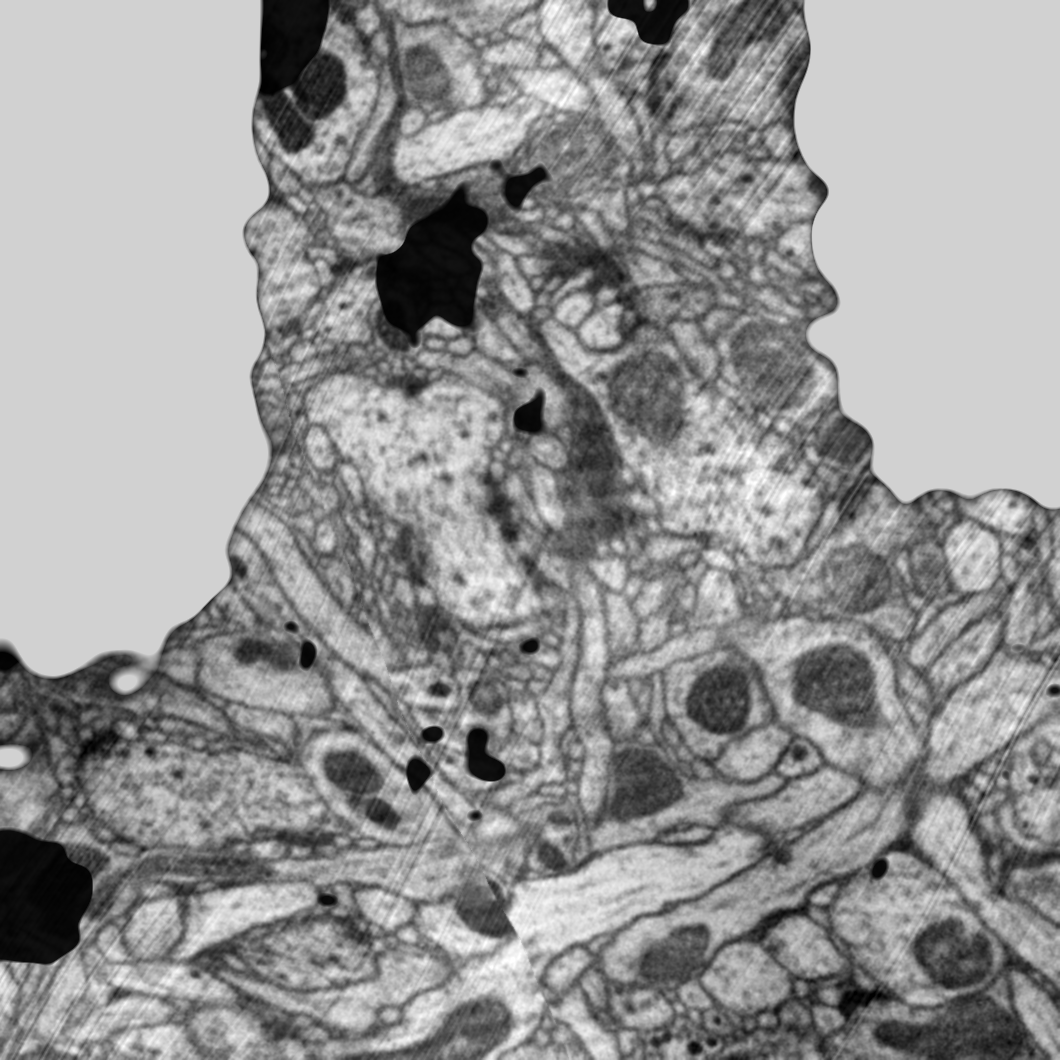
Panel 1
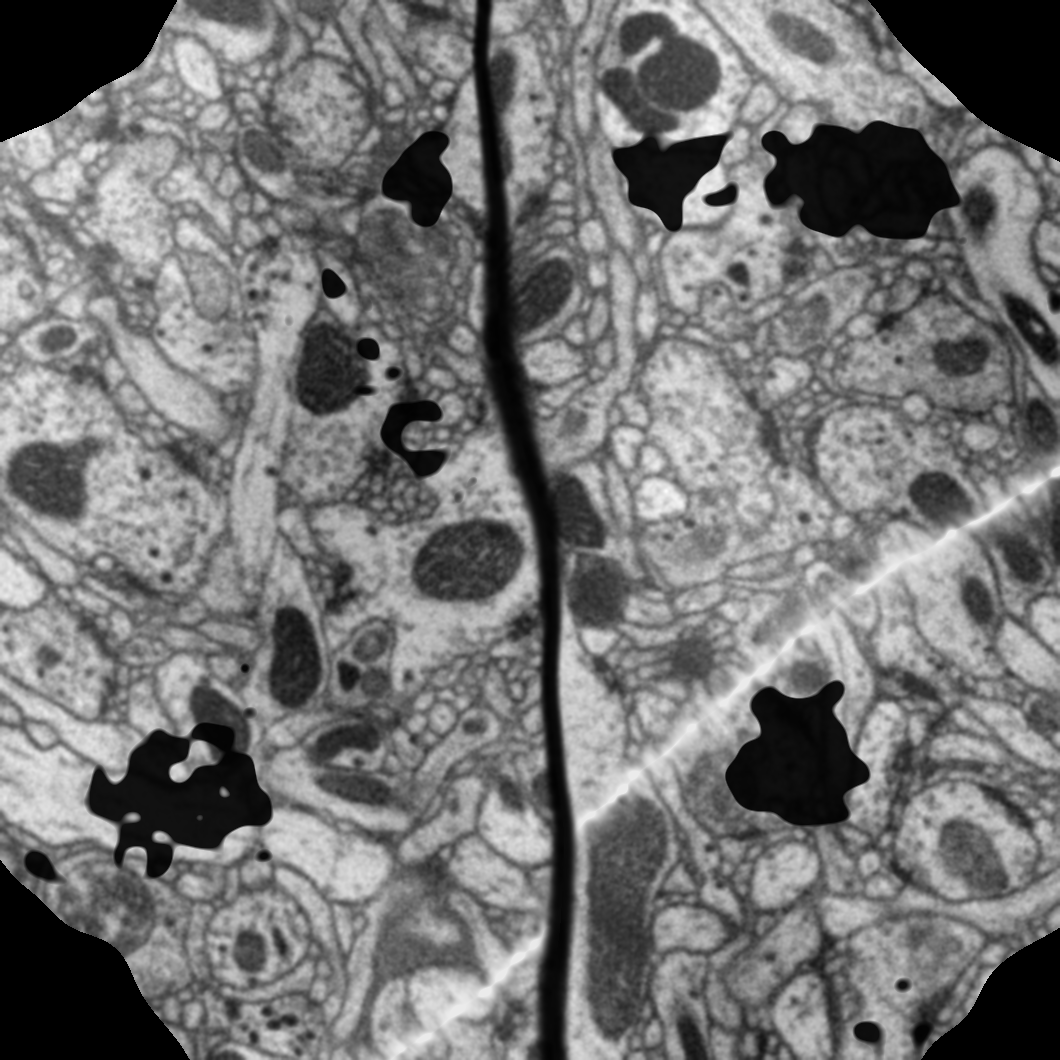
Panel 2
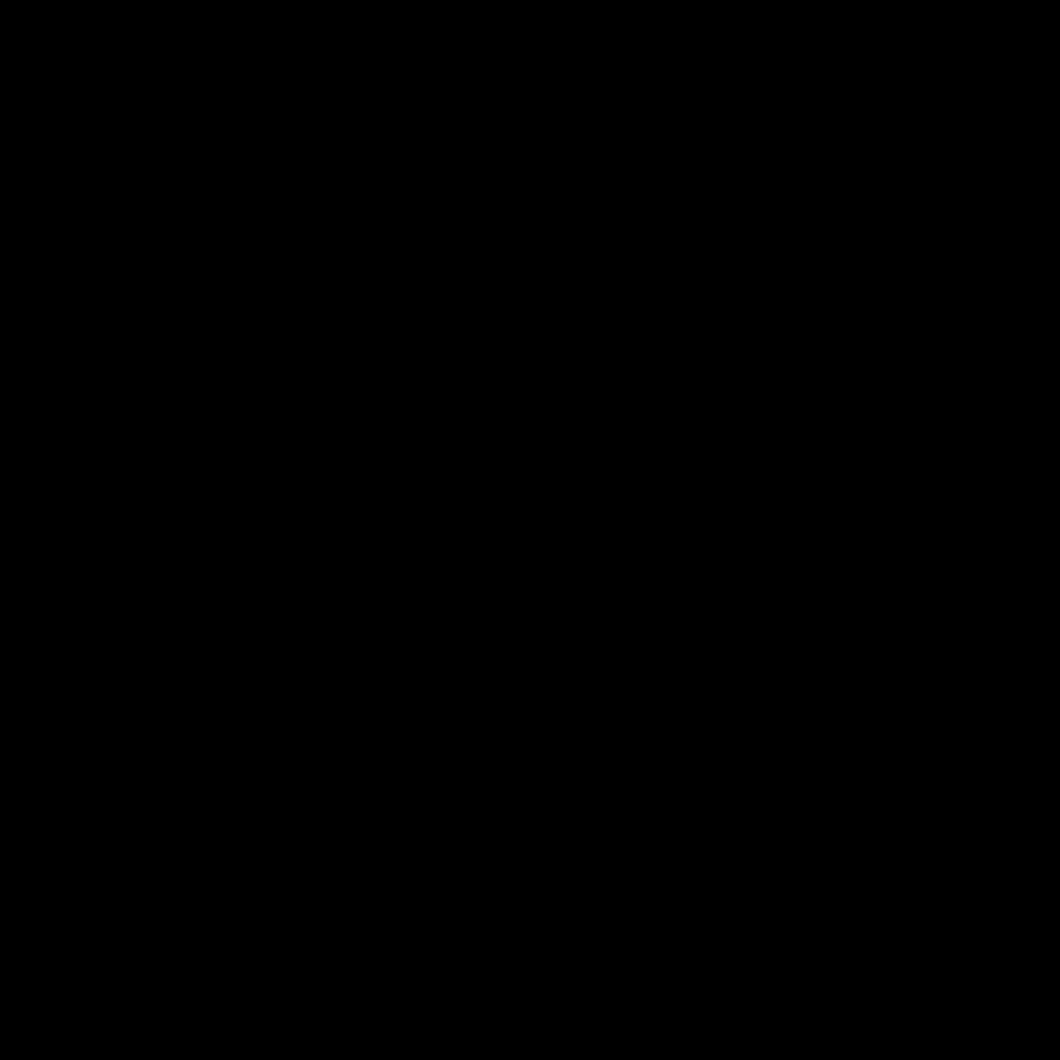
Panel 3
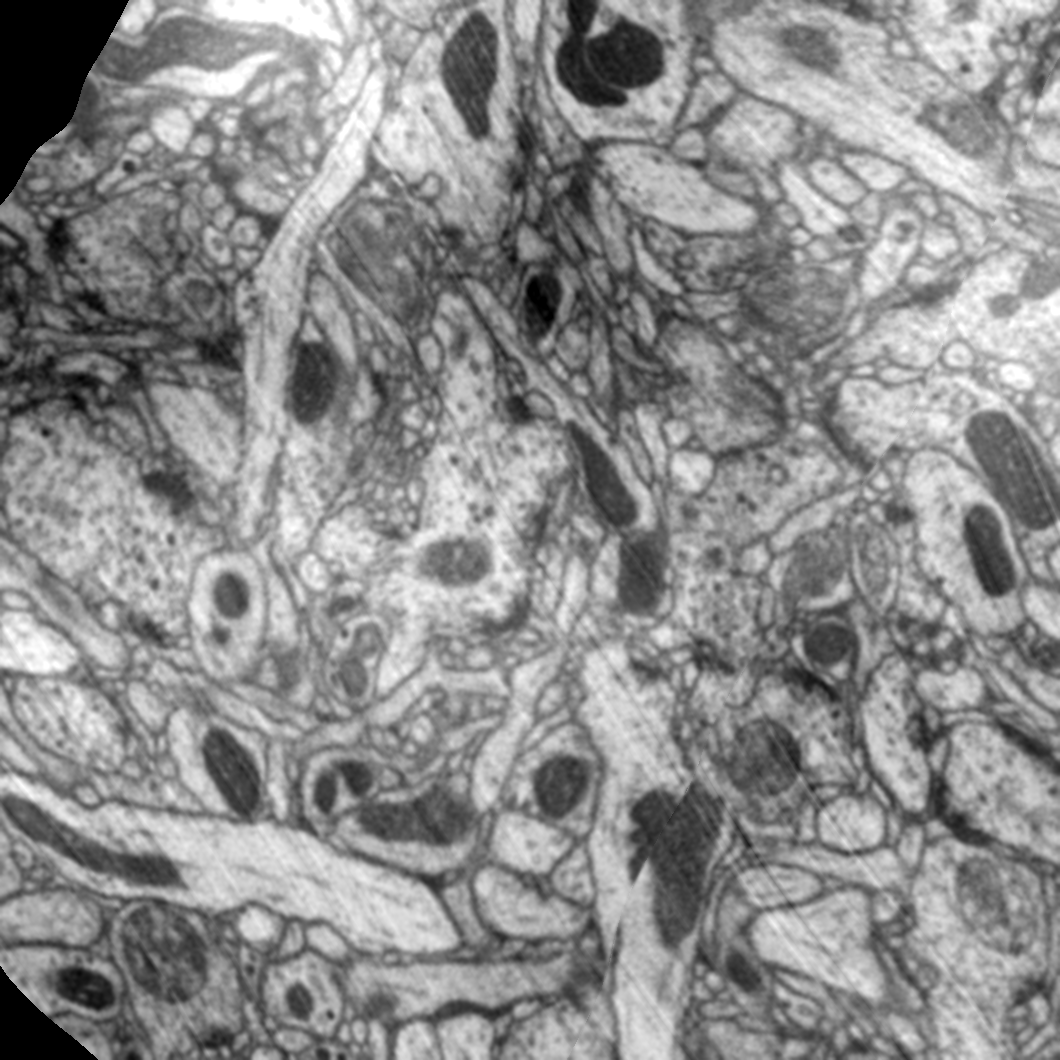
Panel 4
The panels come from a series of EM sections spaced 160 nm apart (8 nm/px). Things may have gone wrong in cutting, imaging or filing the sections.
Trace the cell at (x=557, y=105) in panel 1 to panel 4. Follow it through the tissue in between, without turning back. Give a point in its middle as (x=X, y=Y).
(x=825, y=222)

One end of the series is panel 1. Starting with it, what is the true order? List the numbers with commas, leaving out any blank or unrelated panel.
1, 4, 2

